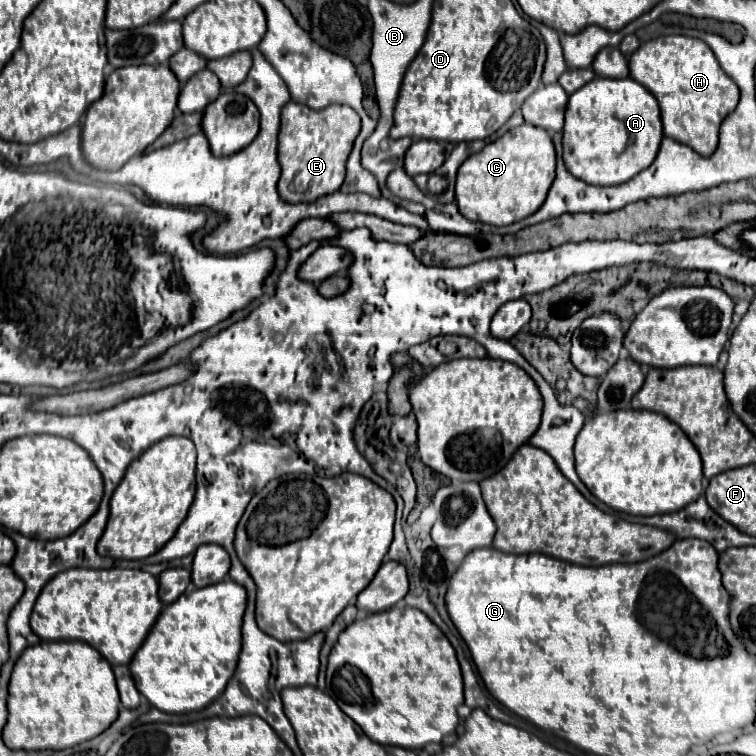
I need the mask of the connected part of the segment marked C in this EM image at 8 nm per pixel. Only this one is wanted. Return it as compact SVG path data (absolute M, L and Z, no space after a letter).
M522 124L462 162L456 176L456 206L472 222L508 226L530 216L544 204L544 196L556 176L554 170L556 150L548 132L532 124Z

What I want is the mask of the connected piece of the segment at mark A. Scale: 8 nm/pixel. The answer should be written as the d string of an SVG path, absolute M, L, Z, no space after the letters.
M598 78L568 98L566 122L562 130L562 158L566 170L596 186L628 182L646 170L662 142L662 120L656 98L632 78Z

